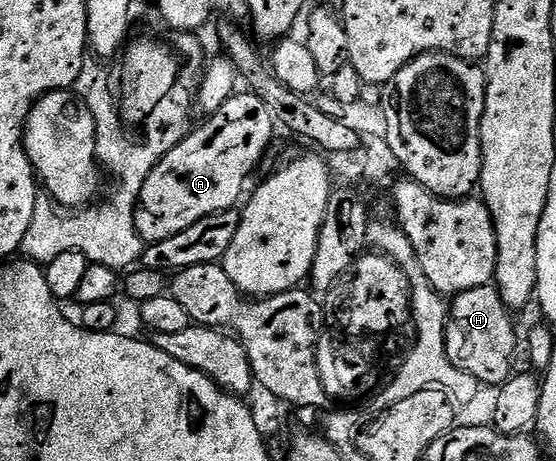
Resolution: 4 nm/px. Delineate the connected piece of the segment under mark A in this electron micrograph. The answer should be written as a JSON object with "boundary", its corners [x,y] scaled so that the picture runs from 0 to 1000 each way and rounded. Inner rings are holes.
{"boundary":[[[453,202],[441,204],[415,206],[392,241],[372,256],[378,258],[372,267],[358,275],[354,269],[324,315],[277,356],[259,393],[248,449],[241,458],[248,510],[264,529],[295,523],[381,462],[430,447],[435,412],[484,323],[496,278],[493,247],[482,228]]]}

